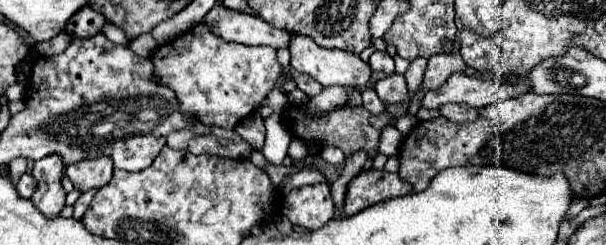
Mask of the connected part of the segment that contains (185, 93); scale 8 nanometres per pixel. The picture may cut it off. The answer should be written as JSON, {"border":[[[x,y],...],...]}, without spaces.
{"border":[[[203,23],[179,35],[177,39],[157,47],[149,59],[153,63],[153,73],[159,79],[157,83],[175,91],[181,113],[195,113],[203,123],[221,125],[225,129],[233,129],[241,119],[255,113],[261,101],[267,97],[267,93],[275,87],[277,77],[281,75],[281,67],[277,63],[277,55],[273,47],[265,47],[265,45],[247,47],[247,45],[225,43],[217,39],[207,27],[203,27]]]}

